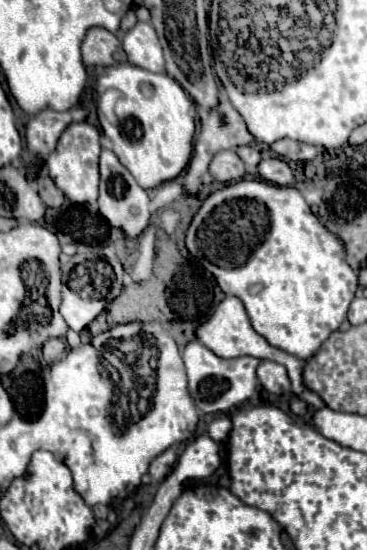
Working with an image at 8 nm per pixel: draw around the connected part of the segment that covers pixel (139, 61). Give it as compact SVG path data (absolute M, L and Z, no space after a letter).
M137 22L123 38L123 50L127 54L127 62L149 72L165 72L163 50L159 46L159 38L155 28L149 22Z

